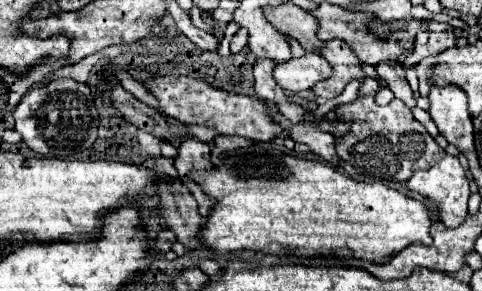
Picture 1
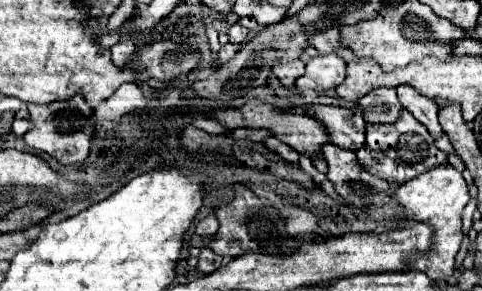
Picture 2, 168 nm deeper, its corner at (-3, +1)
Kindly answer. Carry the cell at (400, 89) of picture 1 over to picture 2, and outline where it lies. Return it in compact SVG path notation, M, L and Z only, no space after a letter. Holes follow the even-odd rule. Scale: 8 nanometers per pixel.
M399 87L397 89L397 97L401 101L401 105L417 119L421 121L429 133L437 139L443 135L443 129L437 121L437 113L439 113L439 105L435 103L435 99L427 99L423 95L419 95L413 87Z

